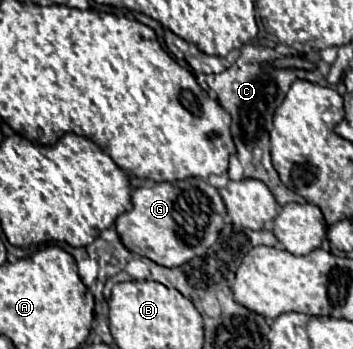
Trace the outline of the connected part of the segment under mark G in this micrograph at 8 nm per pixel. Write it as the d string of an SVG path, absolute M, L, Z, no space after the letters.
M186 178L186 182L160 182L150 188L132 192L132 210L116 218L114 226L124 246L160 266L182 266L194 256L202 256L216 240L224 226L226 208L214 186L202 178Z

